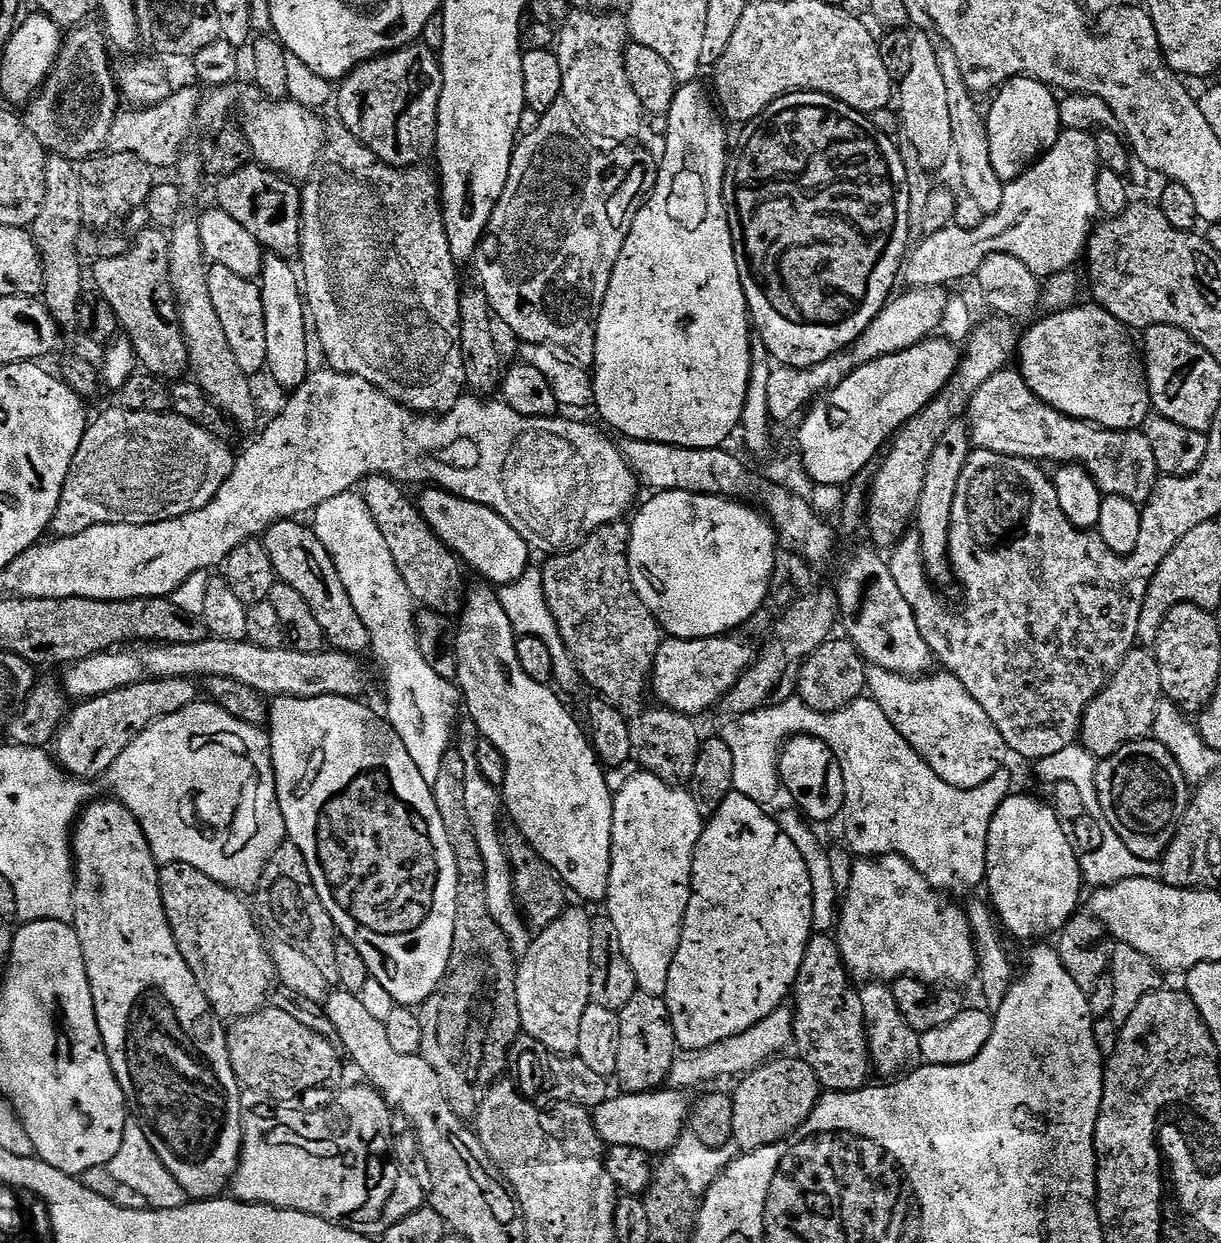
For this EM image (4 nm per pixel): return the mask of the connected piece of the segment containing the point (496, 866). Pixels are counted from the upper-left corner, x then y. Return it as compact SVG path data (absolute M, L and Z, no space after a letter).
M464 718L458 724L458 750L462 754L462 758L466 762L466 811L470 814L470 826L474 826L474 838L478 838L478 850L482 850L482 862L486 866L486 906L490 906L490 914L494 914L494 922L498 922L498 926L502 926L502 934L506 934L506 938L510 942L512 952L518 958L524 956L528 952L528 947L533 942L534 936L530 931L530 925L520 911L519 903L516 899L516 888L512 884L512 864L508 861L508 853L504 847L502 839L502 827L500 828L499 820L502 820L502 796L498 791L497 785L486 782L486 778L482 774L482 770L478 768L476 761L476 746L478 743L478 733L476 723L471 718Z

